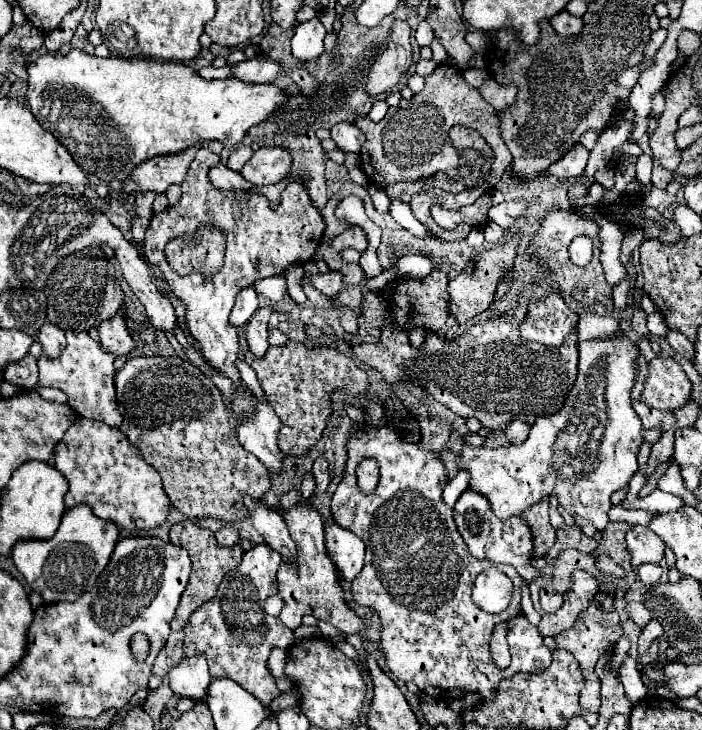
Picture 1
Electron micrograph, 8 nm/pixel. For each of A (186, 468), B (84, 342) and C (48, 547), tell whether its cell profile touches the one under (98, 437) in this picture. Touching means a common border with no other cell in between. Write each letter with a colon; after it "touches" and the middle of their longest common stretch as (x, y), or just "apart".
A: touches (148, 463)
B: touches (98, 419)
C: touches (97, 515)

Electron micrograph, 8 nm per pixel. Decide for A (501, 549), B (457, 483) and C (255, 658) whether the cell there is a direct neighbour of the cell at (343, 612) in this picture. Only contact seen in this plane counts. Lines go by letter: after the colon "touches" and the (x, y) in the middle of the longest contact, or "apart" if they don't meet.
A: apart
B: apart
C: touches (276, 578)

